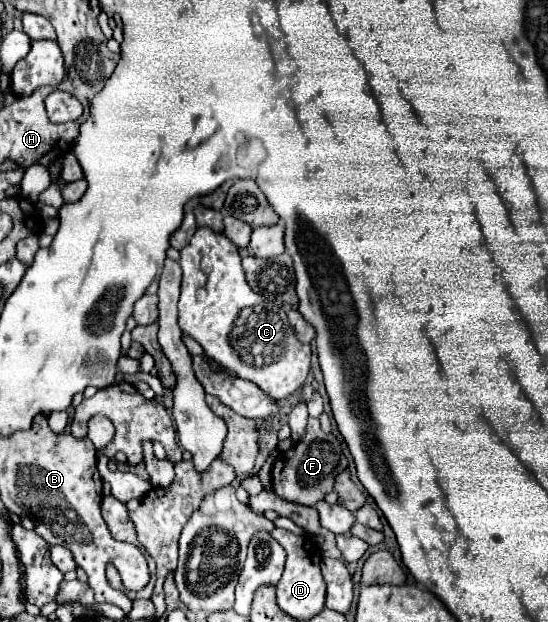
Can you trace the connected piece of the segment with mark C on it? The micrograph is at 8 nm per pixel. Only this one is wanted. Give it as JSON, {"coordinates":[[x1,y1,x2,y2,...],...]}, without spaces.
{"coordinates":[[199,228,181,250,179,264,183,268,179,300,181,330,195,338,221,368,255,382,271,398,283,400,299,390,311,368,311,346,303,346,295,338,281,306,267,302,249,288,237,246,225,234]]}

